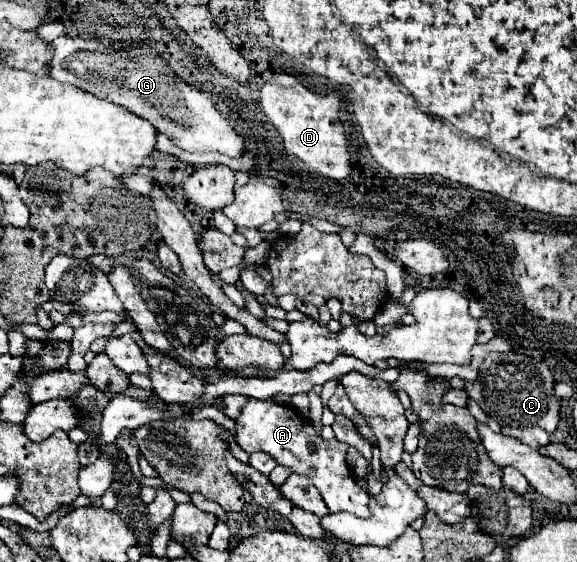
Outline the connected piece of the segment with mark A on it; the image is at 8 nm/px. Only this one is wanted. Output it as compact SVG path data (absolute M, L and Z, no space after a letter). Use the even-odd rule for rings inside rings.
M249 400L241 414L235 420L237 430L237 444L245 452L267 452L285 468L291 468L295 474L307 476L315 488L321 492L327 508L331 512L351 512L359 518L369 518L369 496L365 496L363 488L359 486L353 472L347 468L345 456L337 456L331 452L331 440L319 438L311 424L303 420L303 416L291 408L277 404L275 400Z

